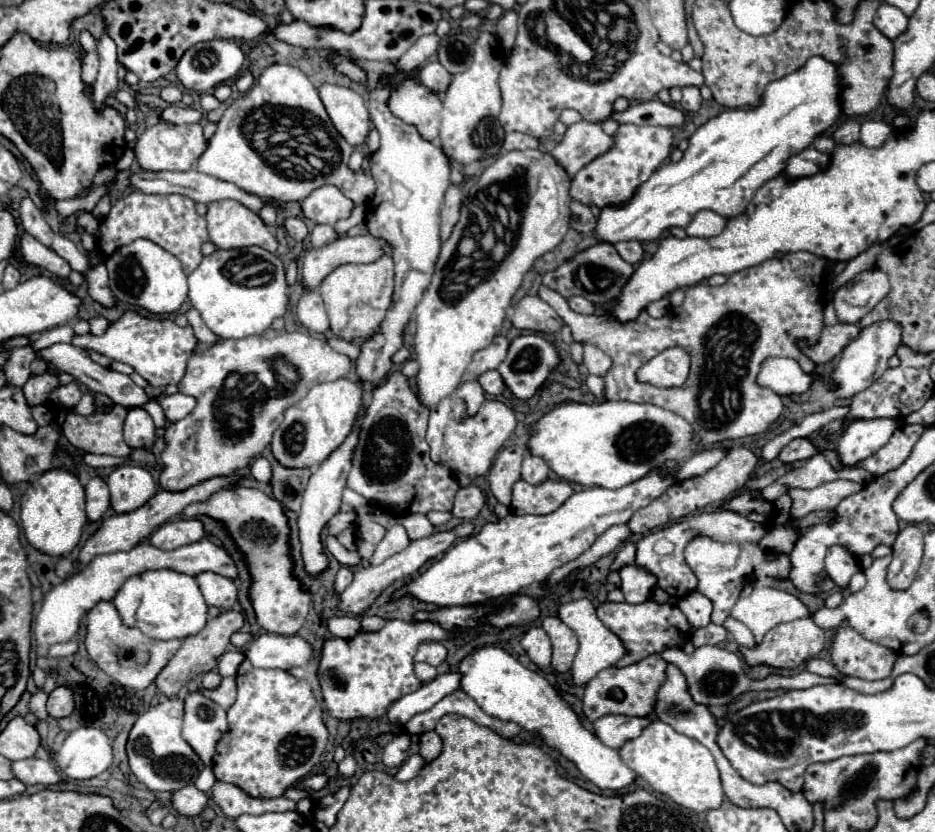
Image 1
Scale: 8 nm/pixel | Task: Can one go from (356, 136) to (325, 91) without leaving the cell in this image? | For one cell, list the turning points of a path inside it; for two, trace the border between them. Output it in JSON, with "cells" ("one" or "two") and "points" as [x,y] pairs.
{"cells":"one","points":[[358,126],[337,111]]}

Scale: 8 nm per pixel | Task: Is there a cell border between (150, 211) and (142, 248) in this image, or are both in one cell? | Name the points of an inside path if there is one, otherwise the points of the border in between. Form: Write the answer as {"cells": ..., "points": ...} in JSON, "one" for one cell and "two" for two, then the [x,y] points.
{"cells":"two","points":[[115,251],[136,239],[142,238],[153,241],[156,245],[160,245],[162,249],[166,249],[170,253]]}

